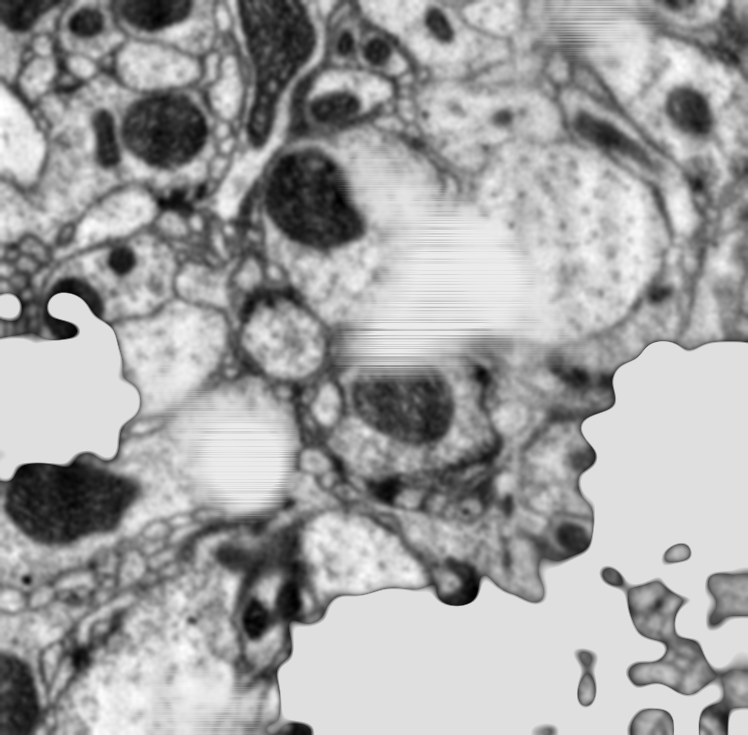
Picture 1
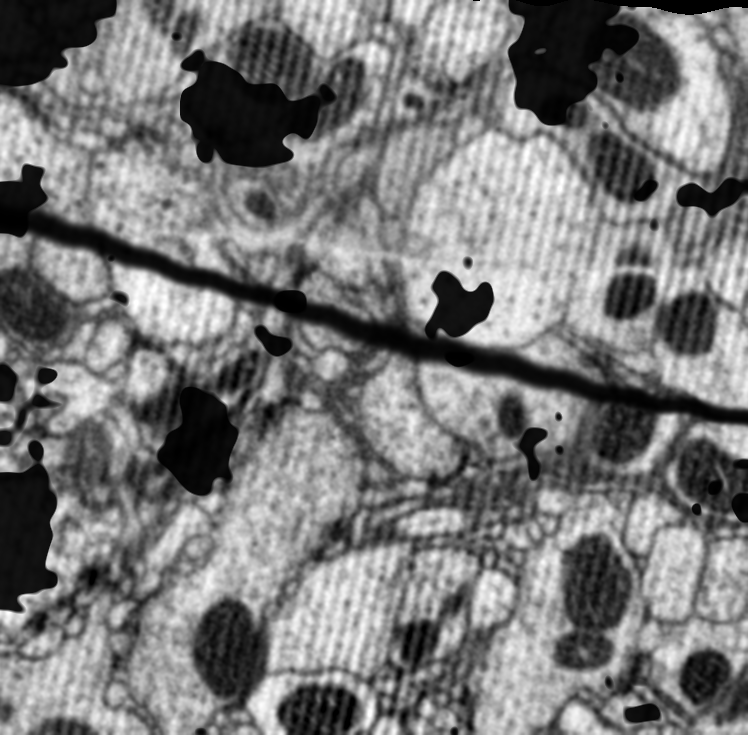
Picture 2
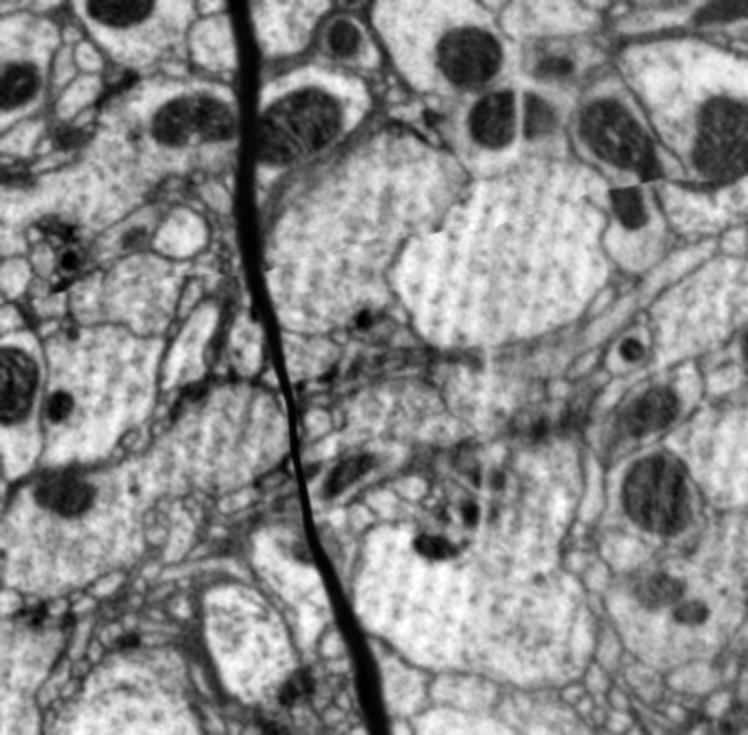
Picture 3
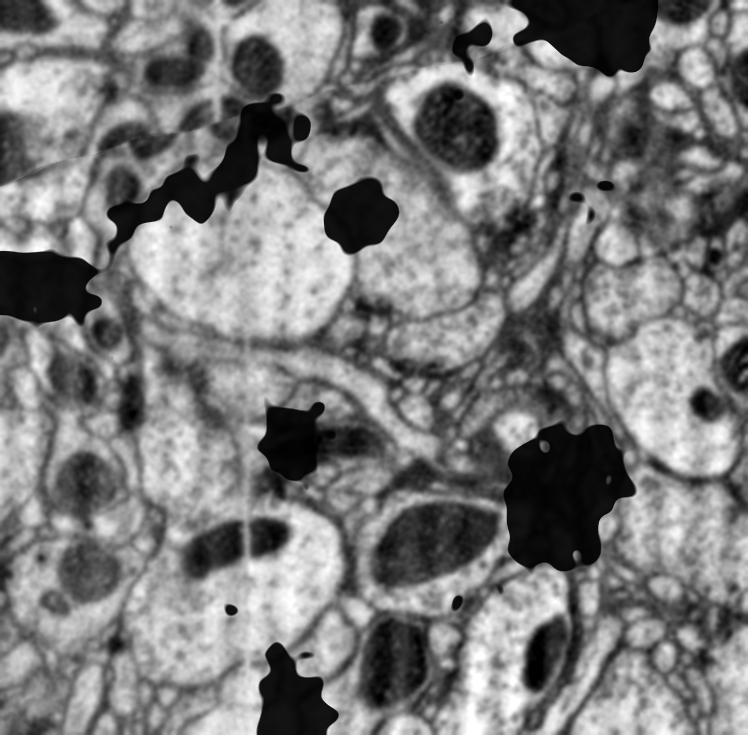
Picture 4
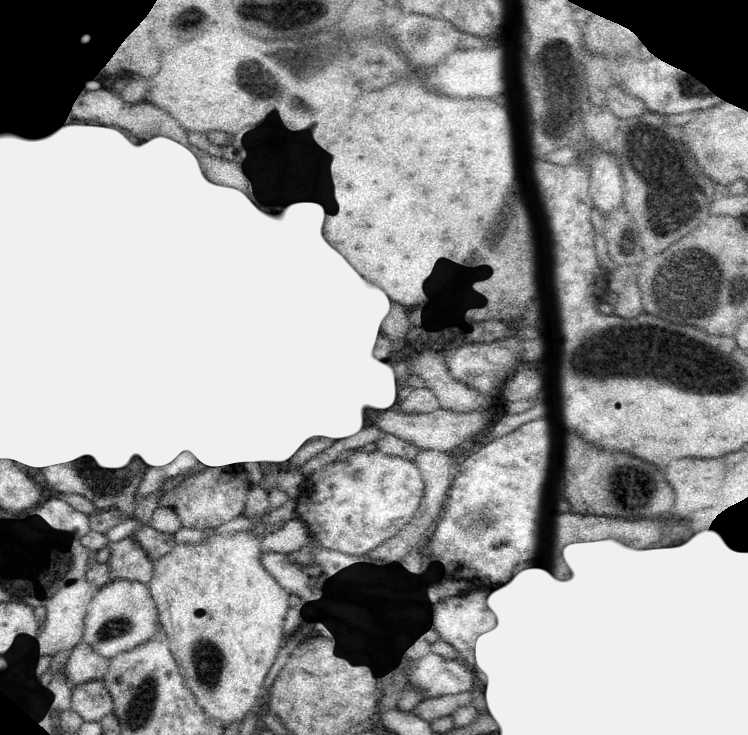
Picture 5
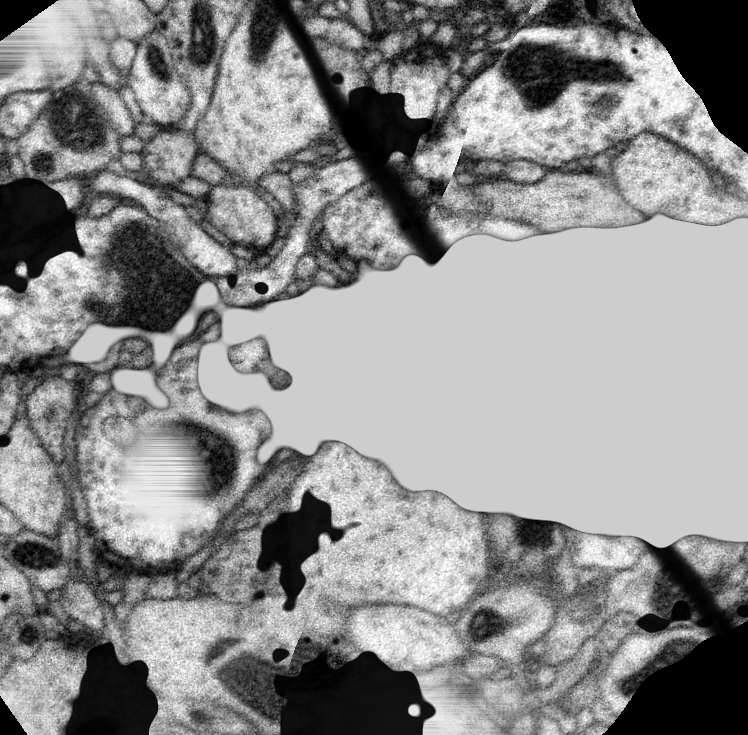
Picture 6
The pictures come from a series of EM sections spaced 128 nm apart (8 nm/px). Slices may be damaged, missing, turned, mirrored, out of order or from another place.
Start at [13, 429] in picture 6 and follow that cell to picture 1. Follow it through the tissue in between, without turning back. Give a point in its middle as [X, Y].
[142, 66]

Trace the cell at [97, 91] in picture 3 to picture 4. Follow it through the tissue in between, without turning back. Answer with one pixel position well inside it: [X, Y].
[715, 105]

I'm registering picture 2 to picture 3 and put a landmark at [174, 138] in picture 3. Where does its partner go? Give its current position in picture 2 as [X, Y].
[579, 609]

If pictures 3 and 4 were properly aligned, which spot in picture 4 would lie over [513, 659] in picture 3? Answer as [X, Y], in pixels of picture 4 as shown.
[211, 648]

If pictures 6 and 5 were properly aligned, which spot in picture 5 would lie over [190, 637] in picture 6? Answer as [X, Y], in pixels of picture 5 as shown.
[235, 88]

